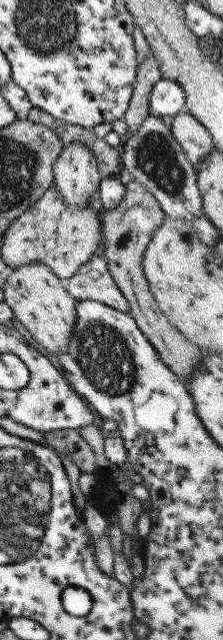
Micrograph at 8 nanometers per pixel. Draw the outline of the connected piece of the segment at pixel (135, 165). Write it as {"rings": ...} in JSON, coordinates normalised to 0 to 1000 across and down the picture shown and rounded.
{"rings":[[[673,180],[637,191],[619,208],[561,214],[534,231],[543,259],[596,273],[605,283],[677,298],[753,341],[857,348],[865,342],[915,334],[883,264],[857,258],[803,222],[780,216],[771,198],[753,198],[722,183]]]}

